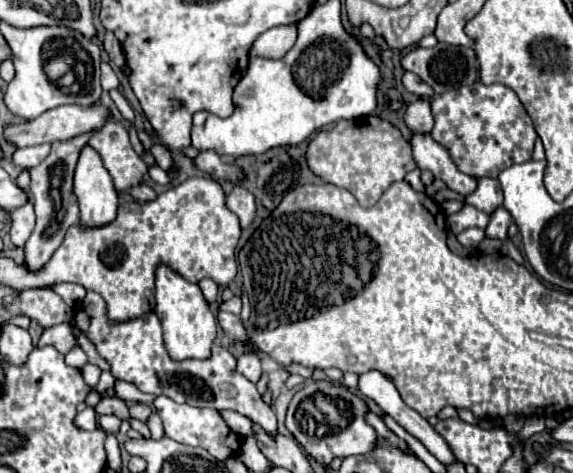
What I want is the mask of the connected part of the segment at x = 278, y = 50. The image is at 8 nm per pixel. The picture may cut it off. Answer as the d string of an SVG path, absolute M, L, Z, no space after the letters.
M293 24L271 28L253 42L253 48L249 50L249 54L277 60L285 56L285 52L289 52L289 48L295 44L295 38L297 38L297 28Z

